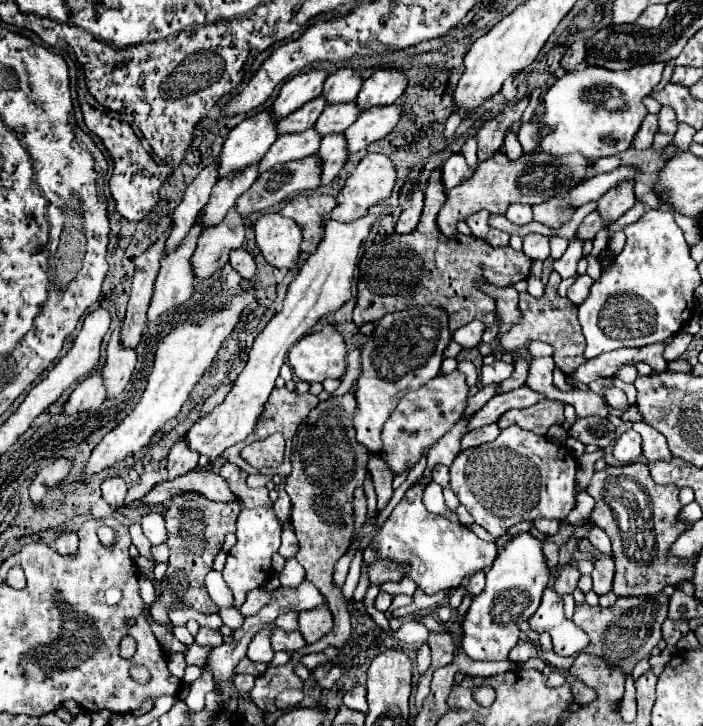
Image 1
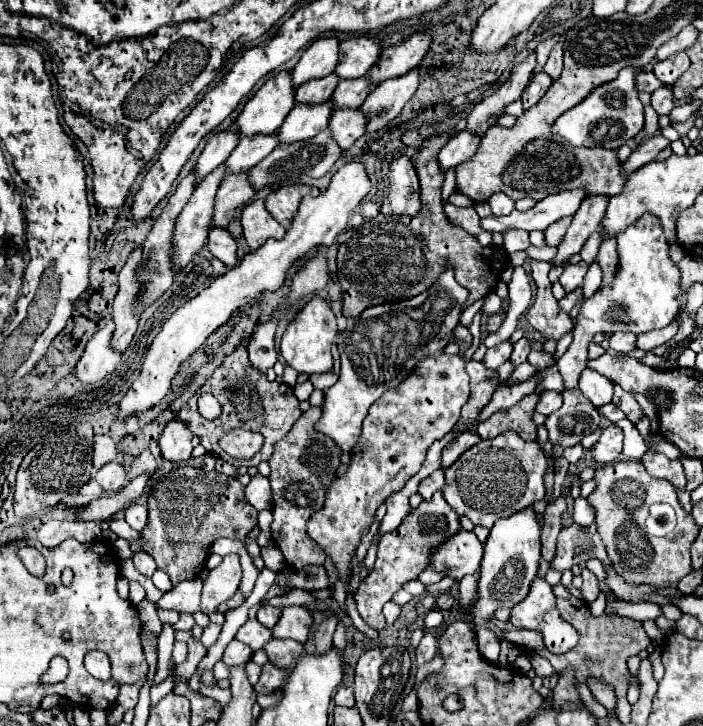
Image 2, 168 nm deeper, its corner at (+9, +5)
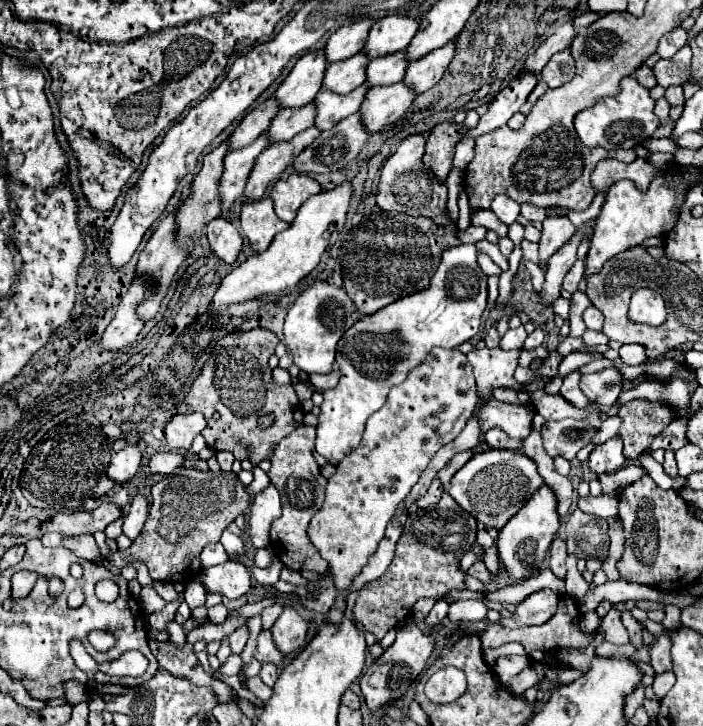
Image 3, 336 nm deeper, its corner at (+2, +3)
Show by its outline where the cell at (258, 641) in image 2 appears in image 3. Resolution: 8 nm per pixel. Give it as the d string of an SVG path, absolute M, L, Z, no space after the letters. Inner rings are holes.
M248 626L236 628L228 638L230 638L232 652L234 652L234 654L240 654L240 652L244 650L244 646L246 646L246 640L248 640Z

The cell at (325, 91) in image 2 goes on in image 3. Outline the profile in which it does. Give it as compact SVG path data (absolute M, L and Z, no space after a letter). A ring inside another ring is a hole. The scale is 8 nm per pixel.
M360 52L344 62L332 64L326 68L322 88L330 90L334 94L348 94L360 84L364 84L364 70L368 66L368 58Z

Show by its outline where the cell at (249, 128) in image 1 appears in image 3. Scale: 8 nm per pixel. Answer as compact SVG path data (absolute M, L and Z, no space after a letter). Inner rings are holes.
M312 50L304 54L274 92L276 106L282 110L282 108L302 108L310 104L320 90L324 70L326 70L324 50Z

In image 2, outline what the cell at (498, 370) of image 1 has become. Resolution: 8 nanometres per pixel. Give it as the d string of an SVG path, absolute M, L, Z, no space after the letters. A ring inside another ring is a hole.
M505 340L505 342L501 342L501 344L493 346L493 348L489 348L487 354L485 354L485 358L483 358L485 366L487 366L487 368L499 368L503 362L509 360L511 350L513 350L511 340Z

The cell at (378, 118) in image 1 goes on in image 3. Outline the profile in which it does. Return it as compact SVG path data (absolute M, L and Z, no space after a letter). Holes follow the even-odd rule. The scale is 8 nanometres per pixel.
M448 42L448 46L432 50L432 54L426 54L426 58L420 58L420 62L408 64L402 82L410 86L414 94L422 94L430 90L442 78L452 56L454 56L454 42Z

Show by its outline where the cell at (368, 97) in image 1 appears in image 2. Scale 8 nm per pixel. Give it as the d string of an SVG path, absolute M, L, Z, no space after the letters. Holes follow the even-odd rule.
M413 32L397 46L389 46L381 52L379 62L369 70L369 78L379 84L387 78L397 78L409 70L413 70L425 54L429 52L431 36L427 32Z

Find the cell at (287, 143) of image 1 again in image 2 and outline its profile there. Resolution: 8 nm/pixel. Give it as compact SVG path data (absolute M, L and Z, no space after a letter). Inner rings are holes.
M333 102L325 104L295 104L295 108L285 118L283 126L279 128L281 142L299 142L311 140L321 130L327 128L329 116L333 114Z

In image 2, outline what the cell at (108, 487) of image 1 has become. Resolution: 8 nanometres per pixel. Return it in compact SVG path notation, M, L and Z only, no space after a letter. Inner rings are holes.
M117 460L107 462L107 464L95 474L95 480L103 486L105 492L117 492L117 490L121 490L123 484L125 484L125 466L119 464Z

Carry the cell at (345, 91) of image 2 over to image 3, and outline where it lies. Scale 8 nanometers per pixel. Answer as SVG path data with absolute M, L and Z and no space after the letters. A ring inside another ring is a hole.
M404 52L390 54L384 58L374 58L374 60L370 60L370 64L366 68L366 84L370 88L396 84L404 78L406 66L408 66L408 62L404 62Z

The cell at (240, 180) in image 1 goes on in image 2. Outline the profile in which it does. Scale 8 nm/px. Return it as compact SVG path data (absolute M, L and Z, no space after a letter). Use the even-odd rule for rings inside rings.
M273 132L271 136L243 136L239 146L233 150L233 154L225 162L227 172L251 170L269 152L273 152L277 146L279 146L277 144L277 132Z

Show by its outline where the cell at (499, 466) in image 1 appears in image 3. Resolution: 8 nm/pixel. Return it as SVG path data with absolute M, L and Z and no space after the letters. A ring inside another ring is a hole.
M488 448L486 452L474 454L470 458L470 462L460 468L456 472L456 476L450 482L450 496L468 512L472 514L478 522L482 522L486 528L496 528L500 530L524 504L526 504L526 496L534 494L536 490L540 490L544 486L544 478L538 474L536 462L532 458L528 458L526 454L518 452L518 450L500 450L500 448Z

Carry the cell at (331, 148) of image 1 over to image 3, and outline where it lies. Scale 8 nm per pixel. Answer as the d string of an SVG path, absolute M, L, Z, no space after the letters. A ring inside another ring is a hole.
M402 82L370 88L358 110L364 130L368 130L368 134L376 134L384 126L402 120L414 98L416 96L412 94L412 90L408 90L408 86L404 86Z

